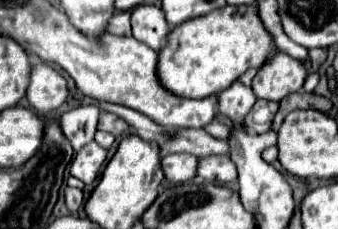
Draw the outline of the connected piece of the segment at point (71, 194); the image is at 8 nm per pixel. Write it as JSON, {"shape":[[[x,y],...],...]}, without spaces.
{"shape":[[[66,187],[66,207],[72,211],[72,213],[76,213],[78,209],[80,209],[80,205],[82,205],[82,191],[80,189],[72,189],[72,187]]]}

